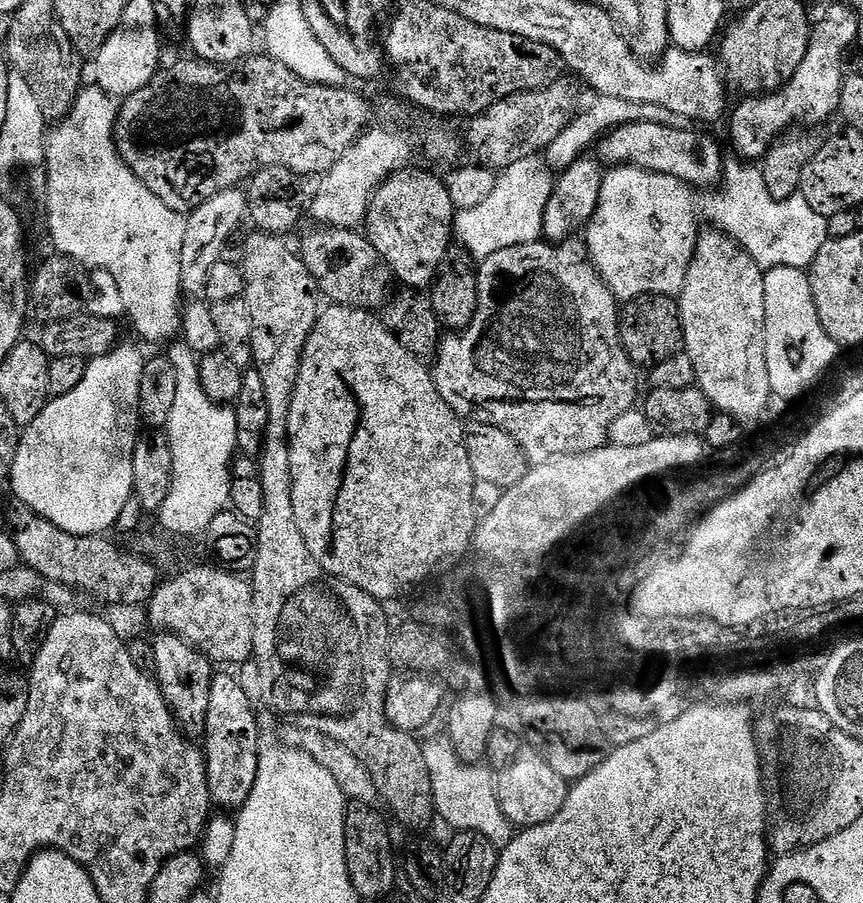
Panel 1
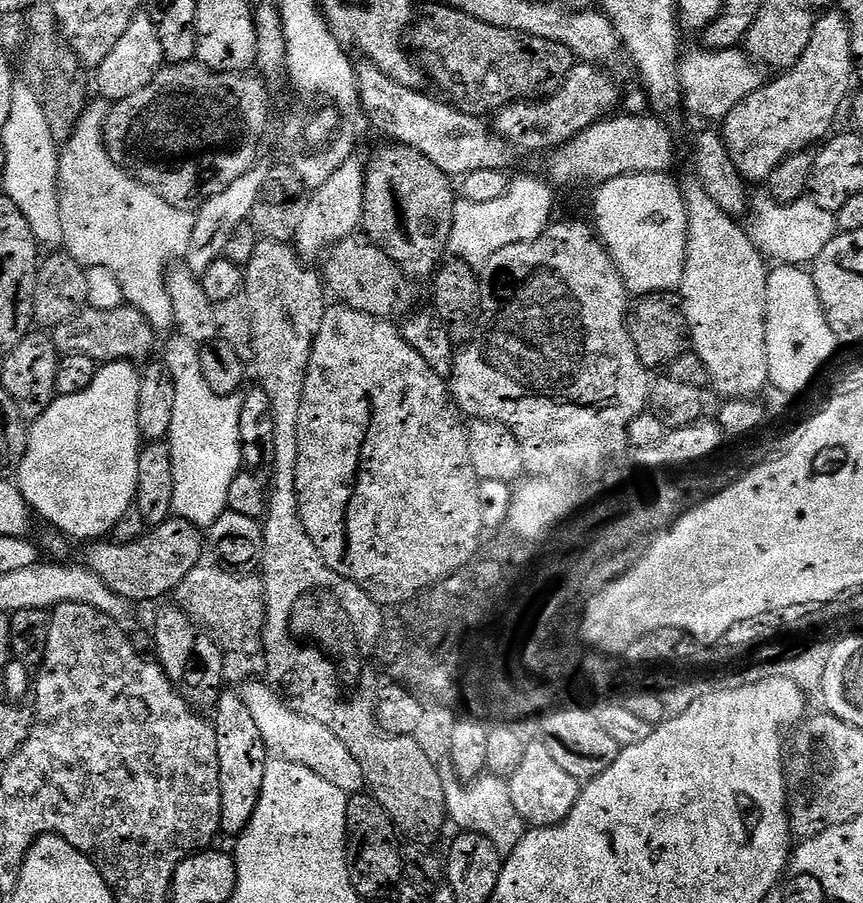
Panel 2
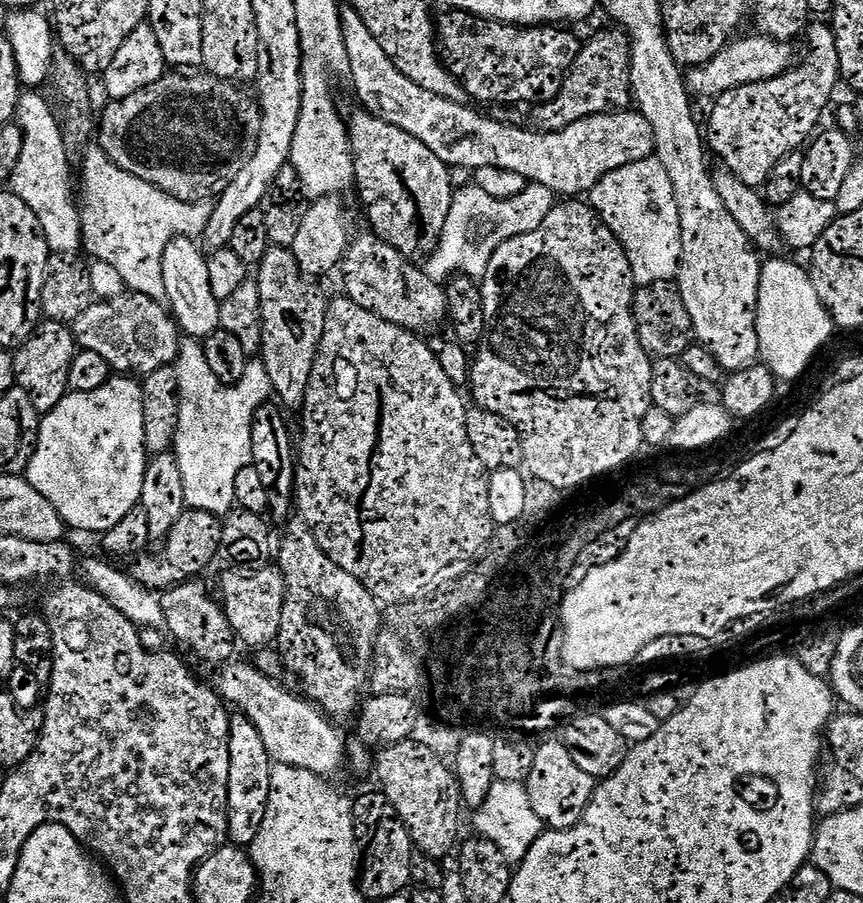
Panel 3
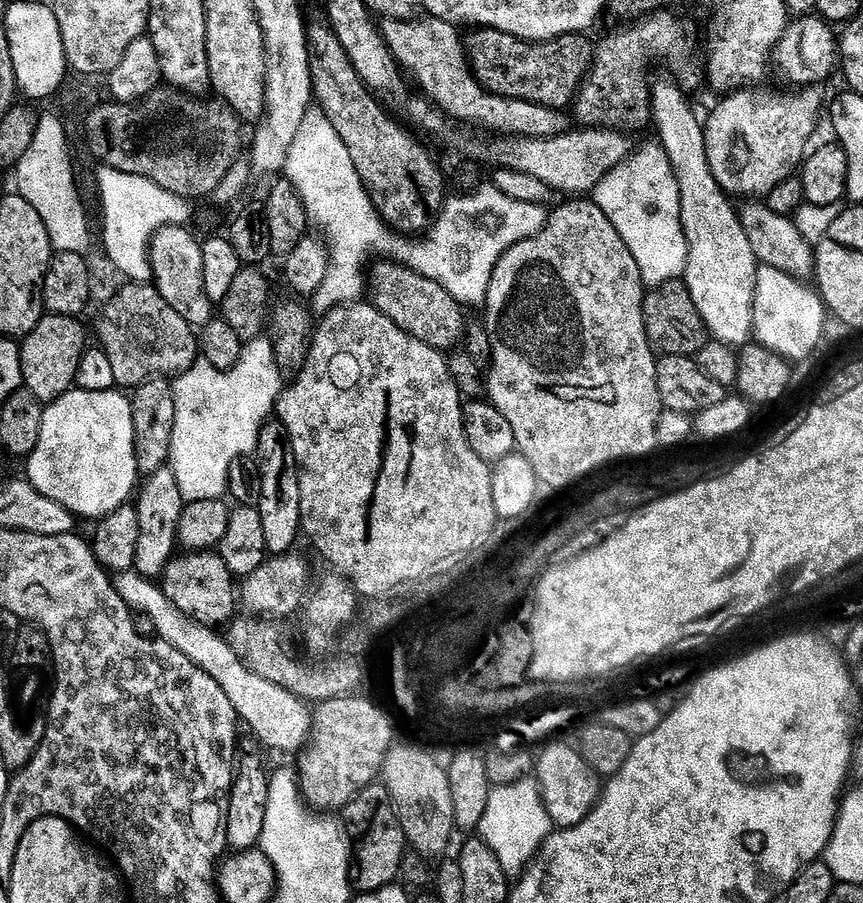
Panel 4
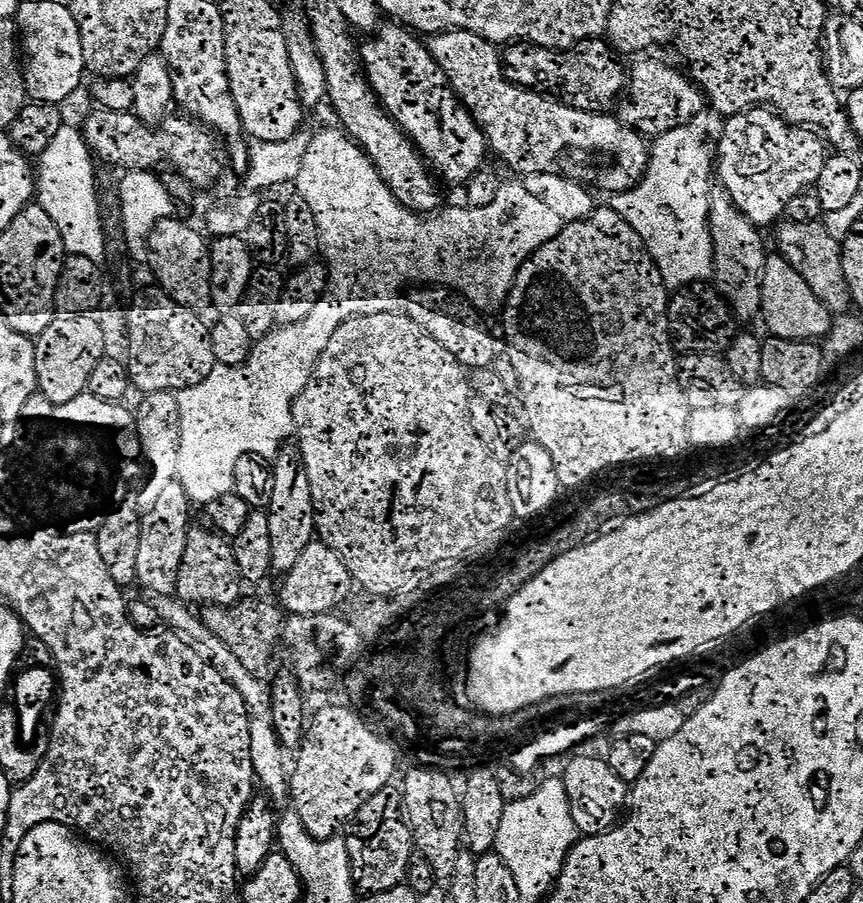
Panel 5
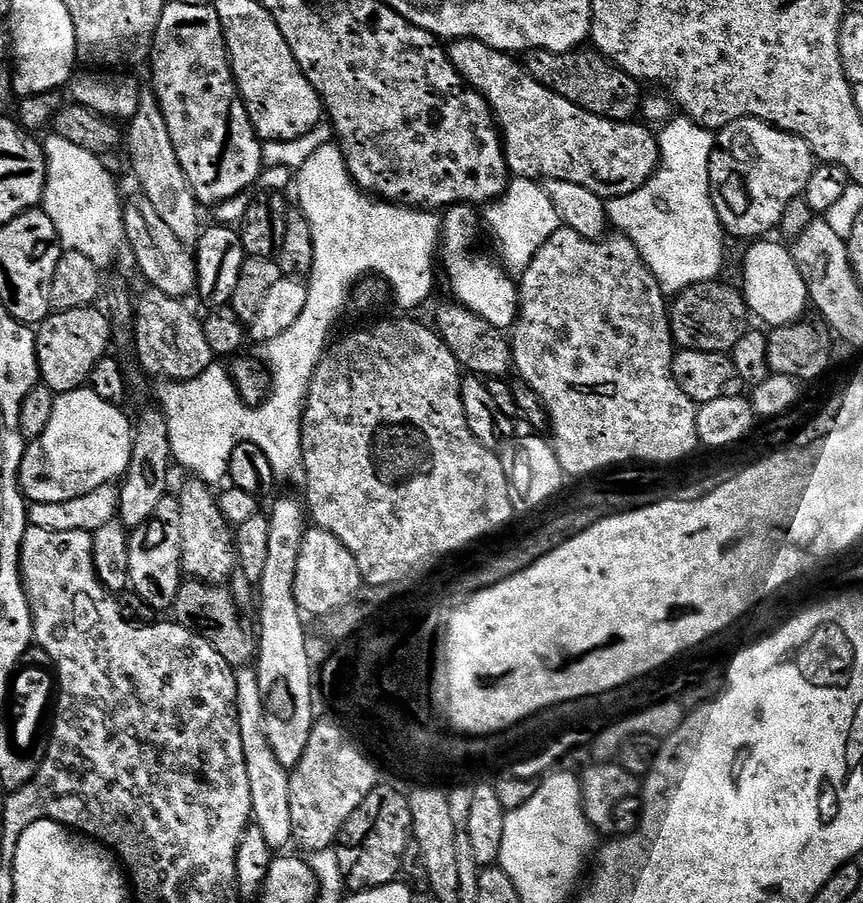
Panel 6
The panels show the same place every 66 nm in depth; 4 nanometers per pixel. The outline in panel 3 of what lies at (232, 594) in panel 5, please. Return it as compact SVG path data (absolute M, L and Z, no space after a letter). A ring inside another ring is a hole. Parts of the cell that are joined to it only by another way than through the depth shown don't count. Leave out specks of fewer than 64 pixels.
M191 579L159 593L164 623L167 631L172 631L186 647L192 648L198 659L205 660L208 664L224 666L233 659L231 656L234 633L217 597L211 592L212 597L207 586L199 584L200 582L199 579Z

